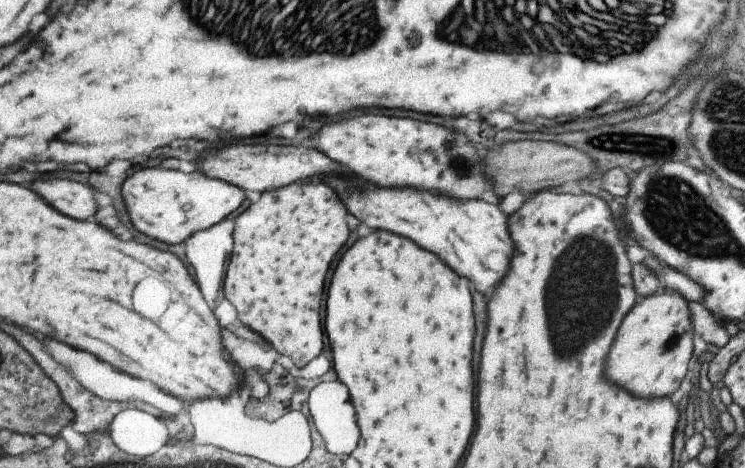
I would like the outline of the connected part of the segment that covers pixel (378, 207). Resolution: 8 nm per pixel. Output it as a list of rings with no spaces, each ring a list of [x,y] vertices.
[[[337,174],[315,177],[326,186],[335,190],[343,208],[353,214],[359,222],[369,228],[383,228],[387,232],[405,236],[413,240],[417,246],[433,252],[439,260],[443,260],[451,270],[471,280],[473,288],[479,292],[491,292],[493,284],[501,280],[507,270],[511,256],[511,240],[509,240],[509,215],[499,210],[498,205],[483,200],[465,200],[445,198],[443,194],[425,194],[425,190],[389,190],[379,188],[363,178],[351,178],[351,182],[341,180]]]

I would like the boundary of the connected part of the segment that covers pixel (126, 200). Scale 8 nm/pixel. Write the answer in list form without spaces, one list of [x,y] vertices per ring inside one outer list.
[[[143,168],[133,172],[118,188],[130,225],[150,239],[174,245],[191,234],[205,230],[240,211],[247,204],[243,190],[231,182],[209,178],[203,172],[177,172],[163,168]]]

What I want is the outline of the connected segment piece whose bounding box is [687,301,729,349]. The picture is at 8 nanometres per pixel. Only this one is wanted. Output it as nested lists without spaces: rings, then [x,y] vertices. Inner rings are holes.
[[[687,301],[692,331],[701,337],[704,345],[711,344],[718,349],[729,342],[728,334],[723,326],[716,323],[709,312],[698,302]]]

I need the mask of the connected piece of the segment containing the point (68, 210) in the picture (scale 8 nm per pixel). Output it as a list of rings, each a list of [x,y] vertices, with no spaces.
[[[47,178],[47,180],[35,180],[29,182],[29,188],[33,192],[37,192],[45,204],[53,206],[53,210],[73,218],[73,220],[83,220],[91,218],[95,212],[95,206],[102,202],[93,200],[93,190],[89,186],[81,186],[69,180],[55,180],[55,178]]]

